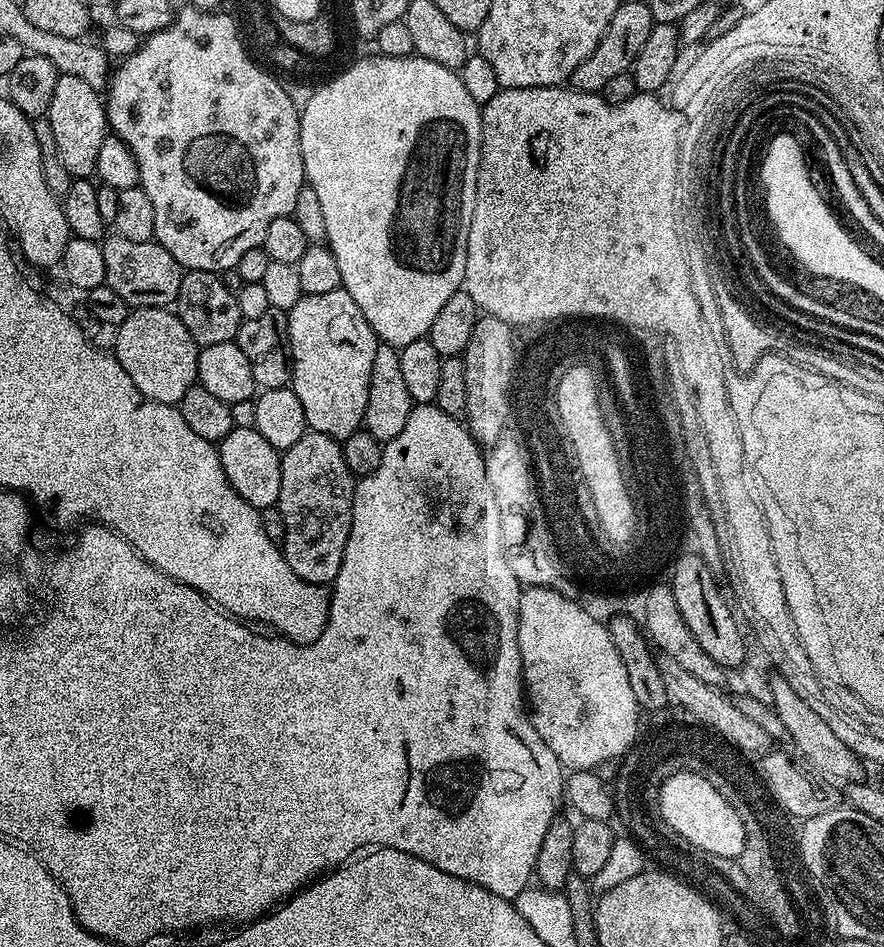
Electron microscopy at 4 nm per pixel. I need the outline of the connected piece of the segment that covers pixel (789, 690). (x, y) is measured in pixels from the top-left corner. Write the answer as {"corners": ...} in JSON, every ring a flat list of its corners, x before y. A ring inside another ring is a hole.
{"corners":[[771,673,768,676,771,692,771,706,778,714,779,721,786,727,789,741,795,744,795,751,805,760,816,764,818,772,832,776,841,782,859,781,863,763,856,755,855,749,836,732,835,727,821,716,794,690,784,677],[848,744,848,745,847,745],[862,765,862,766,861,766]]}

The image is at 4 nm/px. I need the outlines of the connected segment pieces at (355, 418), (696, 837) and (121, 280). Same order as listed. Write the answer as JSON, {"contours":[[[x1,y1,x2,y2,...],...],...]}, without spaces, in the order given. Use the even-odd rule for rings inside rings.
{"contours":[[[343,287,330,294,301,296,288,313,288,342,292,345,290,387,298,394,309,429,344,441,361,431,370,390,370,366,378,337,362,310]],[[682,771,666,776,659,786,661,788,658,816,664,824,669,824,673,833,700,847,712,858,721,856,722,859,732,862,742,854,742,846,746,842,742,818,738,818,738,814,728,808,728,805,724,805,719,798,714,798,714,793,706,790,705,784,696,782,691,773]],[[114,232,104,238,101,248,106,263,105,285,114,290,129,307,167,307,175,303,184,270,161,244,154,240,131,241]]]}

